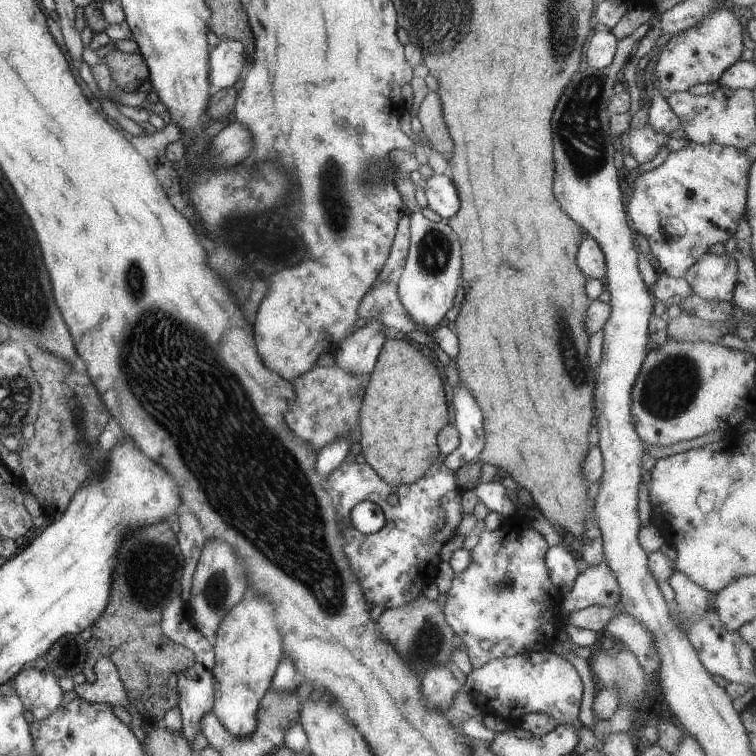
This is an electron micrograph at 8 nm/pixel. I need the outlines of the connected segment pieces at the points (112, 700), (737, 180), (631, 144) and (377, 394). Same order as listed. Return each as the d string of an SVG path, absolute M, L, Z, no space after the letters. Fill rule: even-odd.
M102 657L95 662L92 672L95 676L92 682L75 682L73 691L77 697L90 704L111 704L126 709L129 700L115 665Z
M689 142L683 149L669 152L657 168L640 172L629 181L629 225L647 239L665 275L683 277L711 245L724 244L733 236L736 221L746 208L750 164L744 150Z
M648 123L641 128L627 128L620 138L622 150L631 155L639 165L652 160L665 146L668 135L656 132Z
M391 336L385 339L373 370L368 374L361 408L359 408L359 444L366 463L389 486L409 484L419 480L439 455L436 434L449 422L441 376L418 346Z

